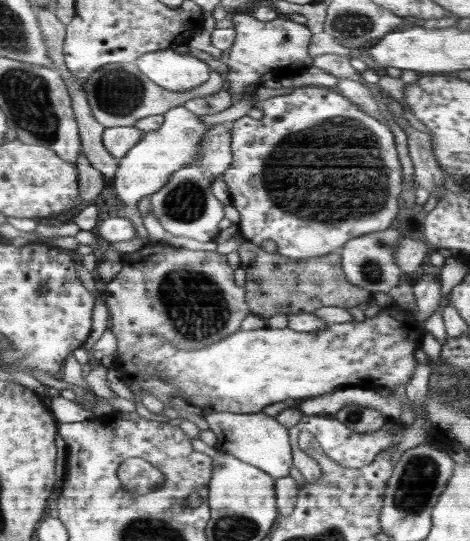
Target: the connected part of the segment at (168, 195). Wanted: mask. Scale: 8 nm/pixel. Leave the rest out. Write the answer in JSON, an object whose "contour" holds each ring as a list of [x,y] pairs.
{"contour":[[[217,125],[201,141],[201,156],[169,178],[168,183],[150,195],[152,211],[169,236],[186,236],[200,243],[220,240],[220,220],[224,205],[212,194],[211,185],[229,168],[232,162],[231,134]]]}

